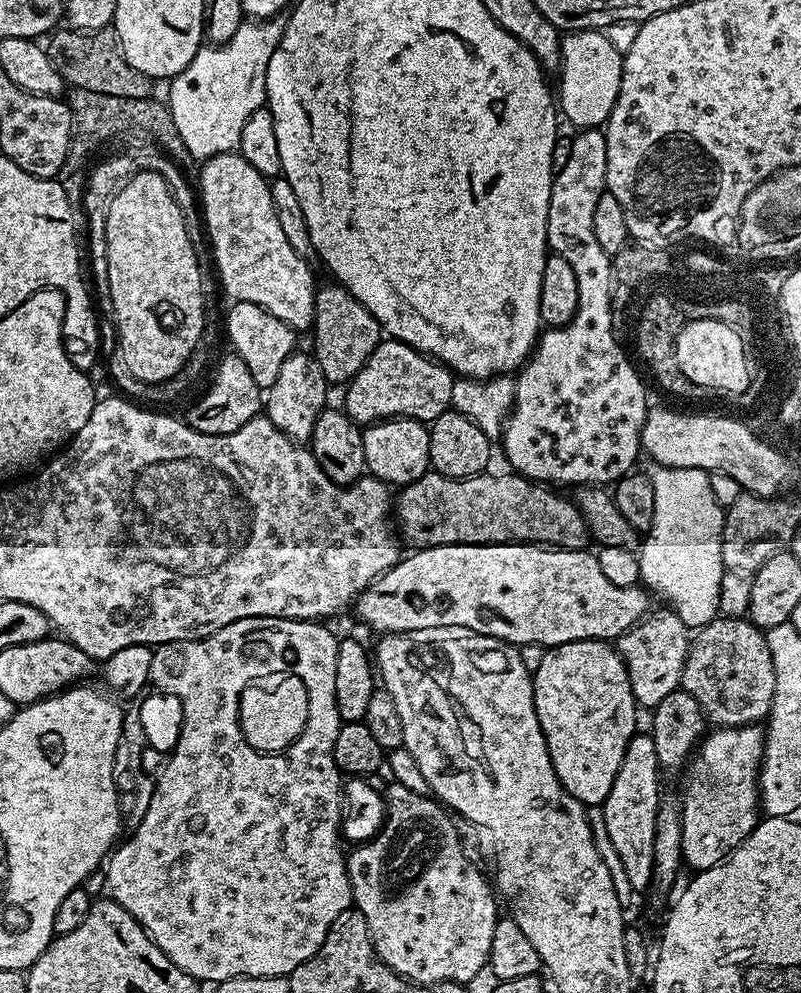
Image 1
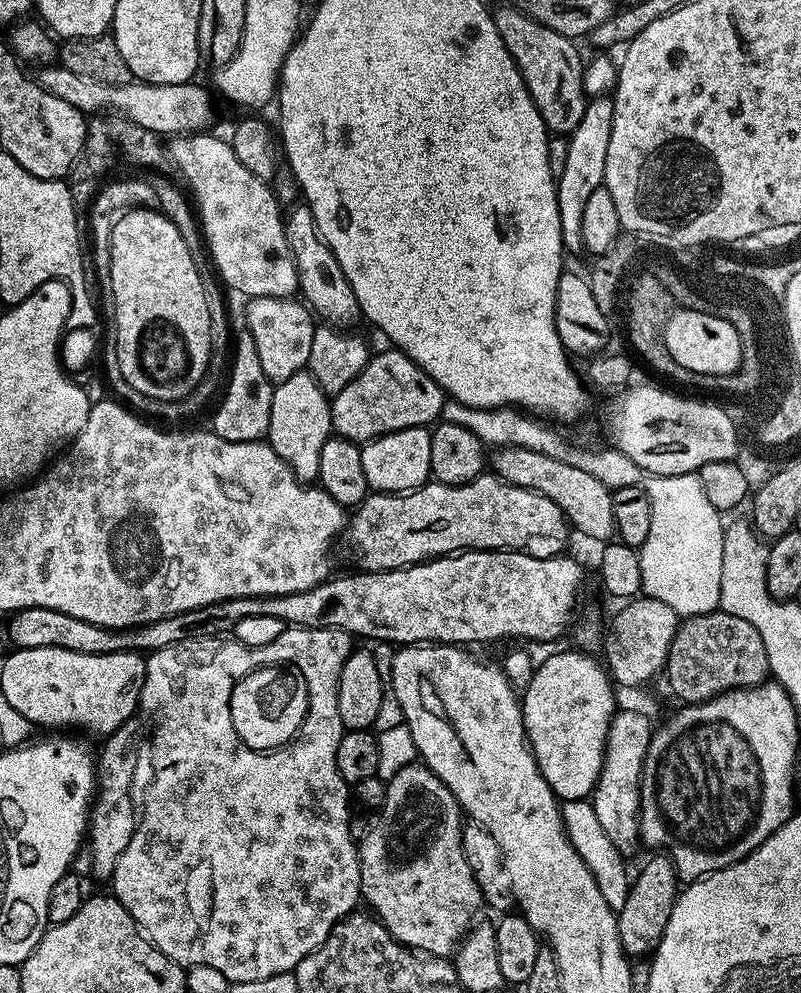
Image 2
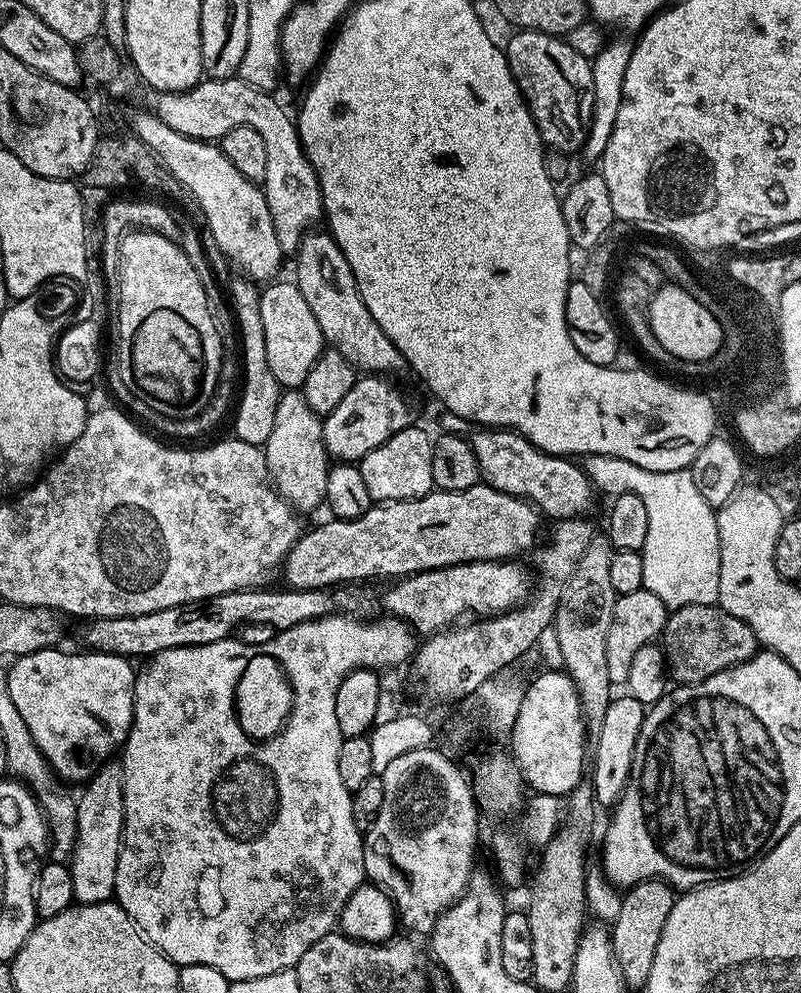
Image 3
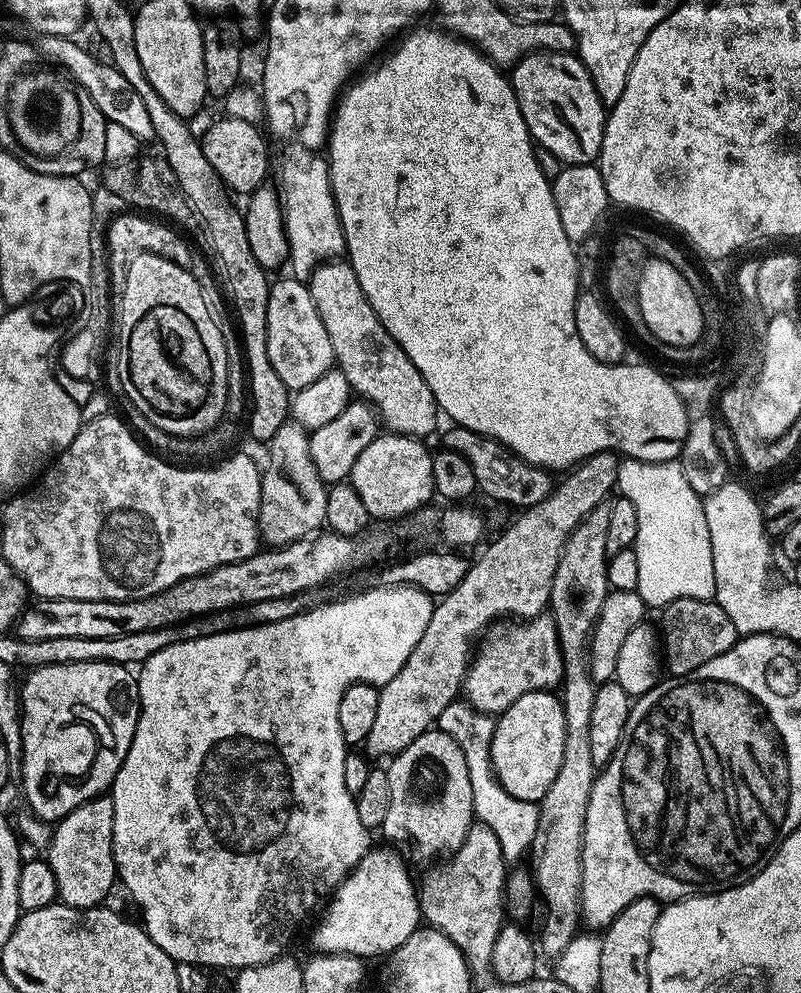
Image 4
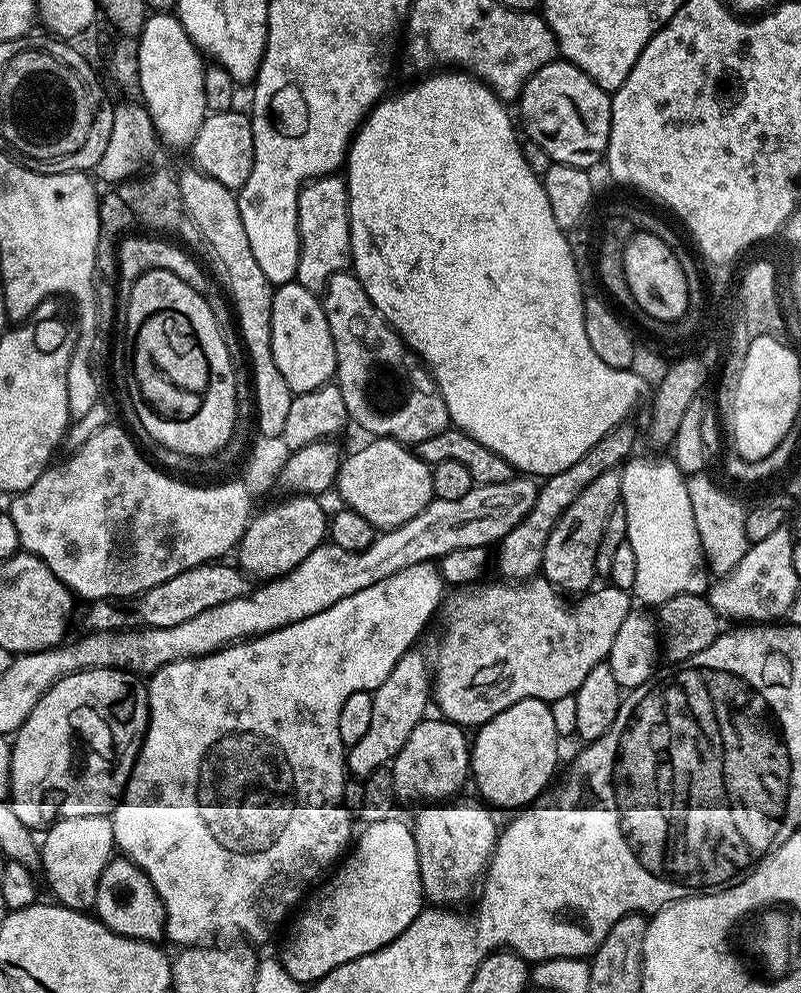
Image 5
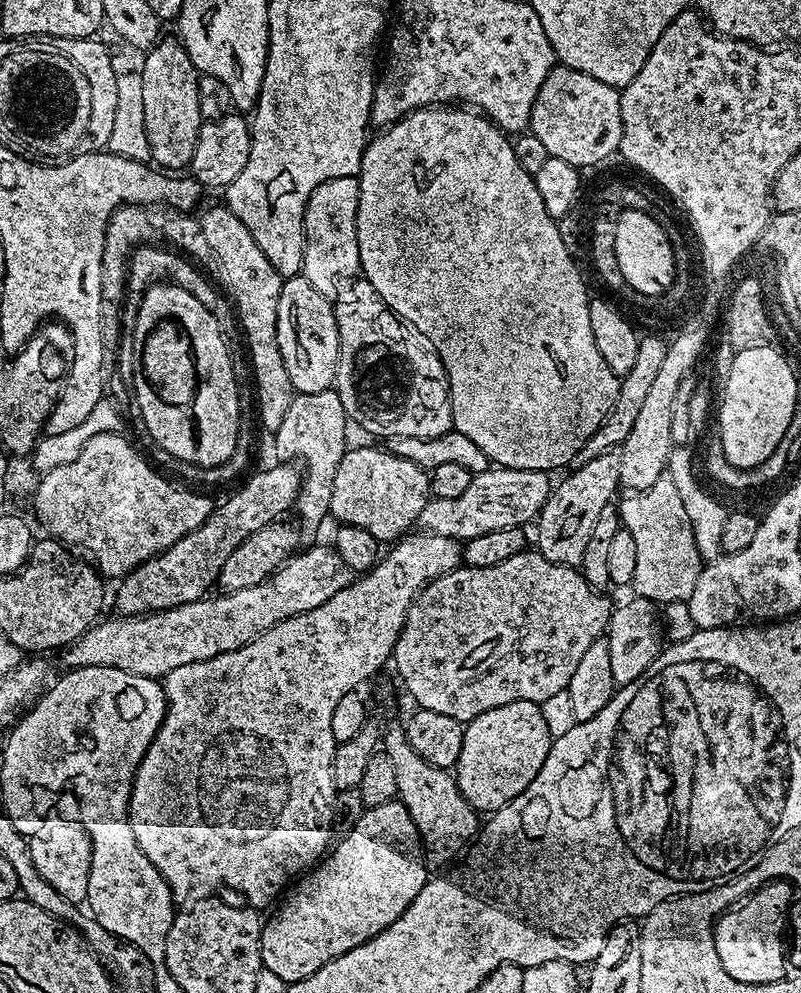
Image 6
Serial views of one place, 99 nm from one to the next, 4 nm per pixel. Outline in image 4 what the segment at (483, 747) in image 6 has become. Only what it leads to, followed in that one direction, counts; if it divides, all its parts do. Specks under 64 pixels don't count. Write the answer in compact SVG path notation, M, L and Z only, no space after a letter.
M555 691L527 692L522 694L511 706L499 713L495 721L492 742L492 768L497 781L514 798L538 802L550 790L550 782L558 778L558 770L564 757L566 742L566 718L561 697Z

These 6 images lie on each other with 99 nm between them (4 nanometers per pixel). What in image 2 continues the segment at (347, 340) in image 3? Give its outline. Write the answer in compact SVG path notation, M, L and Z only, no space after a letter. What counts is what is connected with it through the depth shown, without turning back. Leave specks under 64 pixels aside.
M296 202L289 208L292 209L289 212L287 209L284 216L284 233L294 258L300 283L298 292L303 303L325 325L352 326L355 320L361 319L360 307L354 298L354 290L350 290L350 282L346 282L346 274L342 274L342 266L338 266L338 258L334 258L330 246L326 246L326 242L320 237L320 231L314 222L314 214L308 209L307 204Z

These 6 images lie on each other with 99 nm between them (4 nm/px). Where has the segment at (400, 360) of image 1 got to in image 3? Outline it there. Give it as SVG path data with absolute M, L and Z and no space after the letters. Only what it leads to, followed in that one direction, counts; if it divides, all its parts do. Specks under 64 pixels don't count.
M364 374L354 382L350 394L334 406L334 410L323 417L324 422L324 445L329 457L336 462L358 462L370 450L378 450L382 442L386 442L394 434L402 430L413 427L412 404L408 401L408 396L396 384L391 384L389 377L384 374Z

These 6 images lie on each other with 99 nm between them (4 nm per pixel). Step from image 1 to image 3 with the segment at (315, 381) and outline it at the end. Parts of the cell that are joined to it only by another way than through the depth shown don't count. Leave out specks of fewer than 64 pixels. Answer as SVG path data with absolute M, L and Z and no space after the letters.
M288 390L281 395L278 410L274 410L274 430L262 451L273 488L297 513L312 512L325 503L330 457L324 445L324 422L306 406L303 391Z

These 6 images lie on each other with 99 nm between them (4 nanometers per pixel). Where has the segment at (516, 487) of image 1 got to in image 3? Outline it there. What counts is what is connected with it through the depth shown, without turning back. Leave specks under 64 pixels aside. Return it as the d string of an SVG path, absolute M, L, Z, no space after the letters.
M483 482L475 484L474 486L470 486L470 490L450 490L449 492L441 492L439 490L433 490L431 492L426 493L422 498L414 498L413 500L386 500L383 502L373 503L373 506L370 510L366 510L366 514L362 514L362 518L354 518L353 520L338 520L335 518L328 518L328 521L325 524L320 524L317 528L312 528L305 531L299 538L296 545L288 552L287 558L284 560L282 565L282 573L284 572L284 581L283 583L287 585L289 588L301 588L302 590L310 590L311 588L330 588L333 586L352 586L357 582L364 582L360 580L380 580L383 576L392 576L388 578L403 578L405 576L412 576L416 572L433 572L436 568L449 568L450 566L454 566L455 564L473 564L475 560L495 560L497 562L508 562L513 558L520 558L516 556L520 556L525 552L525 554L531 553L533 549L537 547L538 539L536 540L536 531L540 528L540 520L542 521L542 516L539 511L533 505L526 503L525 500L519 500L518 498L514 498L510 494L502 494L498 490L494 490L490 485L485 484Z

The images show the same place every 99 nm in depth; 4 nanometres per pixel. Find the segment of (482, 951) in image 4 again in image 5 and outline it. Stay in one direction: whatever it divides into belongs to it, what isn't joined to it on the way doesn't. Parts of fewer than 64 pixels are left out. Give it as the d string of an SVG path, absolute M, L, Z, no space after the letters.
M432 802L416 816L416 824L412 828L412 837L418 850L418 866L422 878L422 890L425 901L432 906L460 906L468 895L477 891L482 877L488 871L488 864L492 861L492 852L496 849L498 824L483 803L452 804L456 802Z

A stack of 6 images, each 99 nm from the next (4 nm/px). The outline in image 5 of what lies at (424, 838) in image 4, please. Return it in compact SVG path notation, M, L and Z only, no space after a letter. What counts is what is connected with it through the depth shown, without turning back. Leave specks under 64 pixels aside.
M425 718L410 730L410 738L391 761L390 769L396 800L424 800L420 802L444 802L464 783L470 780L470 740L459 724L443 718Z

